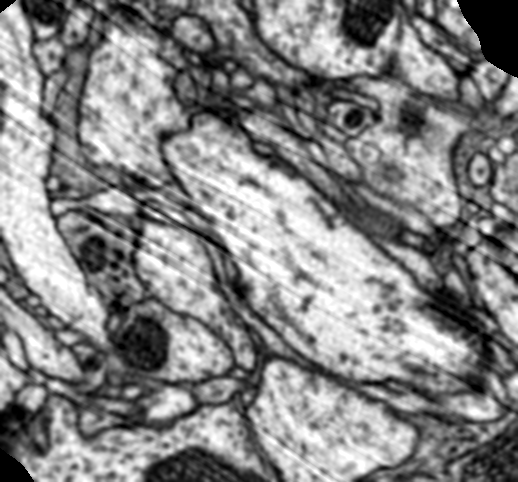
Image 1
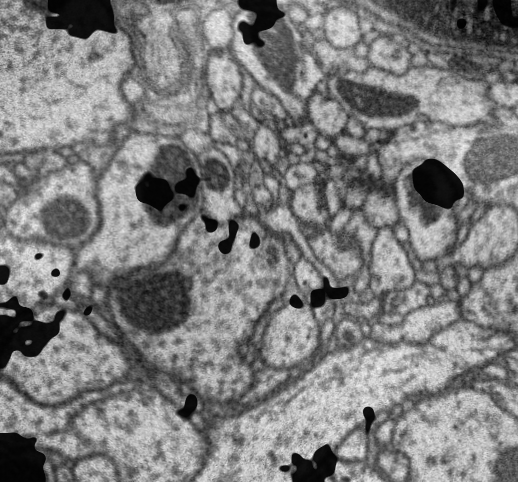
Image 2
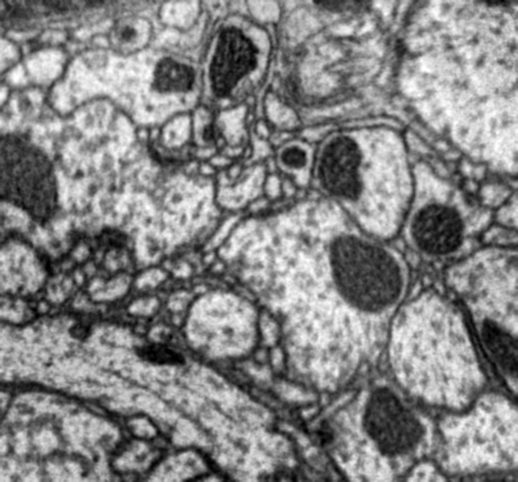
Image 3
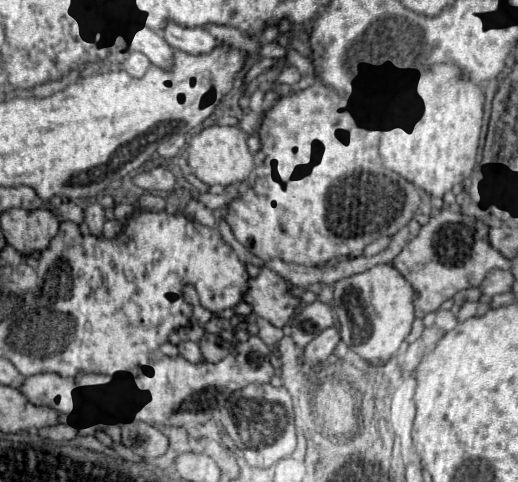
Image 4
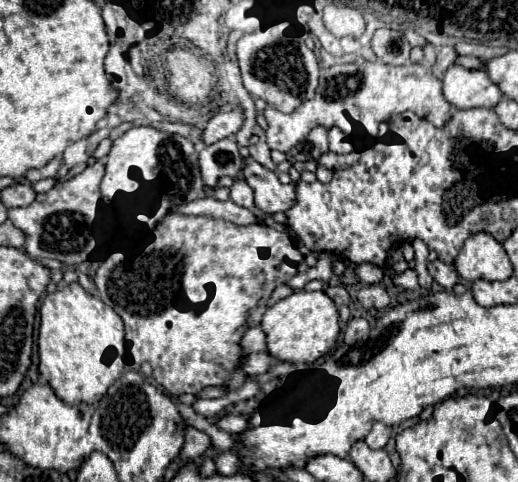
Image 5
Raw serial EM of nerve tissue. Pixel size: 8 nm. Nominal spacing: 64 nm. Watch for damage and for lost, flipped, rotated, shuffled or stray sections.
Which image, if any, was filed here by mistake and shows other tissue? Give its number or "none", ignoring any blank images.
1

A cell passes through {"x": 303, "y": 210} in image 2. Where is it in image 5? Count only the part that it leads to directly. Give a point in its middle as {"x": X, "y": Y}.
{"x": 271, "y": 197}

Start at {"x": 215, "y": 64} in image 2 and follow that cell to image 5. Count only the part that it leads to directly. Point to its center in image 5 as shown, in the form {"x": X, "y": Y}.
{"x": 226, "y": 123}

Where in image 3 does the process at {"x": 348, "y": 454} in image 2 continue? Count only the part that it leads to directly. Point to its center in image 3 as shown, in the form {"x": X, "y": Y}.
{"x": 141, "y": 428}

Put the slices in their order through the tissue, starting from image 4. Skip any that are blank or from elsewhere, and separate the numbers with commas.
4, 5, 3, 2

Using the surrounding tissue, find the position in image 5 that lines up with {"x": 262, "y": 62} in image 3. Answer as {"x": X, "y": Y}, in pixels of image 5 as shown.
{"x": 250, "y": 67}

